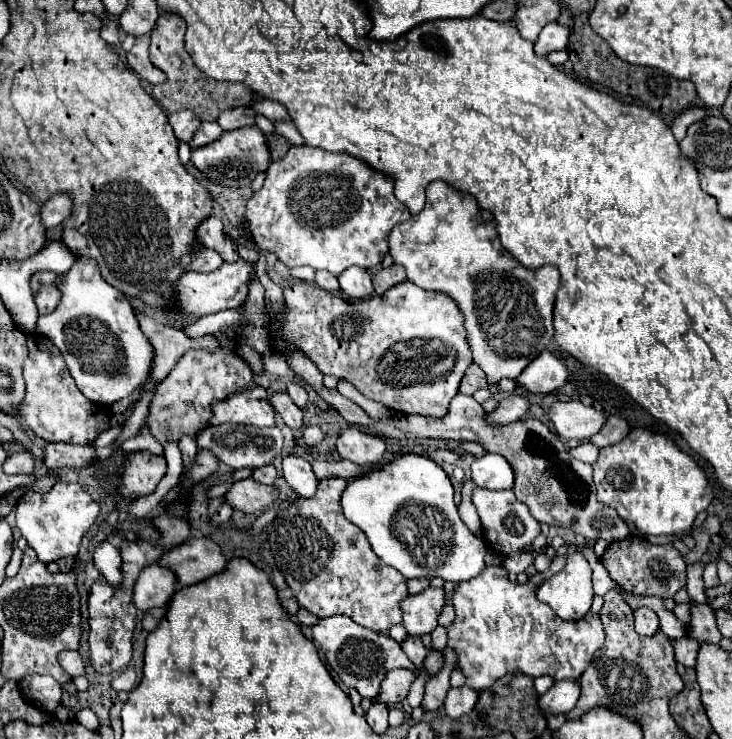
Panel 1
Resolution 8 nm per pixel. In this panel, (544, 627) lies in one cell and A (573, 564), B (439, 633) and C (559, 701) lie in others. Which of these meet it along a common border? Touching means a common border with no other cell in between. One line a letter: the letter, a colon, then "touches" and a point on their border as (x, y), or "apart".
A: touches (556, 613)
B: touches (447, 637)
C: touches (567, 679)

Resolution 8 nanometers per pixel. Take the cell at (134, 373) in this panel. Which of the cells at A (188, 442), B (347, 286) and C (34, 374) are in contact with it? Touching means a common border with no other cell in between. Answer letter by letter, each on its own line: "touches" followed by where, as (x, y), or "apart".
A: apart
B: apart
C: touches (72, 377)

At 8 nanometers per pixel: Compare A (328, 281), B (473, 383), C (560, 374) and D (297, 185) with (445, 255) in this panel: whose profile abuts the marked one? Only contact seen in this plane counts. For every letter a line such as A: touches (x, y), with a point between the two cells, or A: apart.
A: apart
B: touches (482, 371)
C: touches (529, 363)
D: touches (392, 230)

